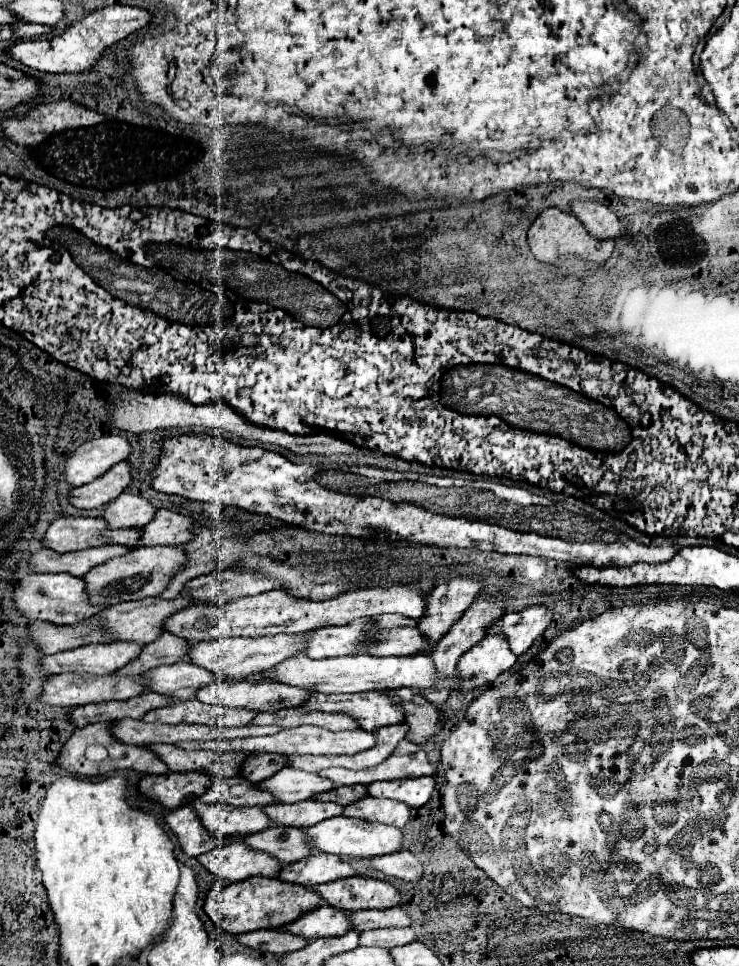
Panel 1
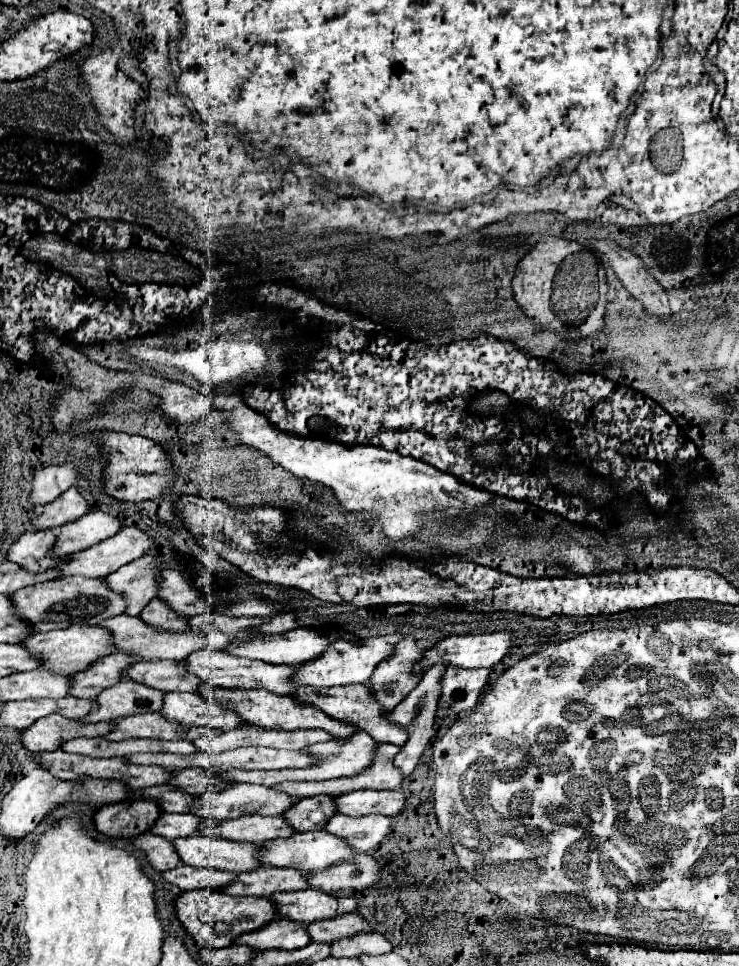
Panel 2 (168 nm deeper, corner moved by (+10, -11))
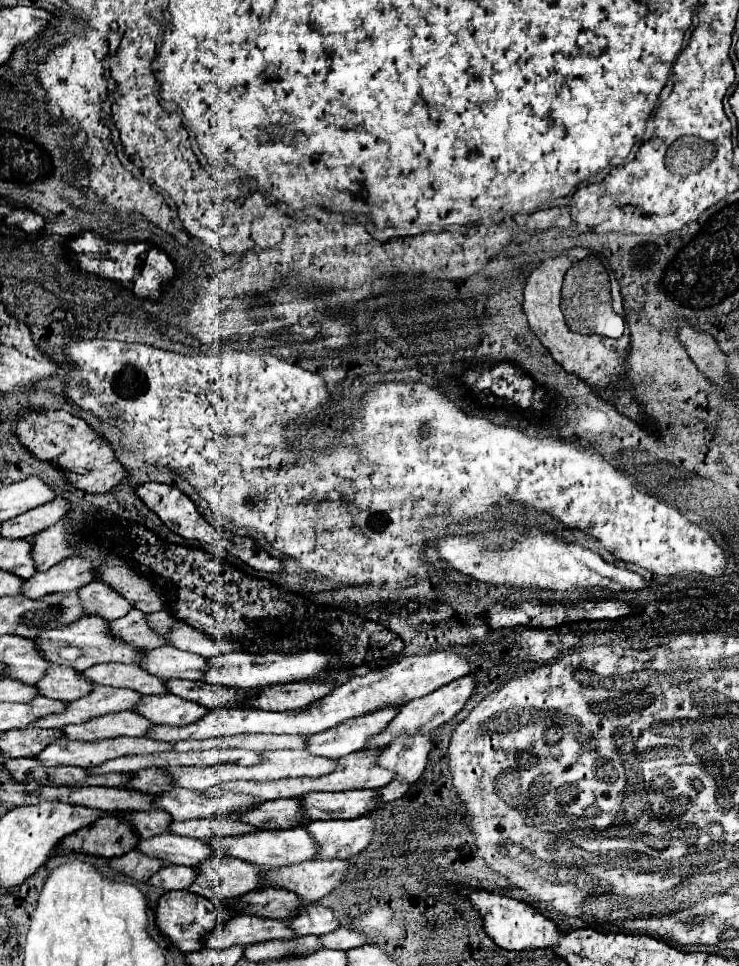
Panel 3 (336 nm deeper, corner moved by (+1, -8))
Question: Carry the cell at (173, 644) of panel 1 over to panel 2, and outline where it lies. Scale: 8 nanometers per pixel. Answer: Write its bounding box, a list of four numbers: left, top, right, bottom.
[71,652,135,698]

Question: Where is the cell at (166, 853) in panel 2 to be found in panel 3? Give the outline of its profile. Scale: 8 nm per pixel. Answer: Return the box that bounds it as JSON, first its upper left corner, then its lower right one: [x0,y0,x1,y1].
[110,851,162,881]

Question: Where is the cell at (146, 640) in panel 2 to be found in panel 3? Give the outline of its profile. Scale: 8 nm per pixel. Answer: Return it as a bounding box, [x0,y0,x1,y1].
[34,617,142,671]

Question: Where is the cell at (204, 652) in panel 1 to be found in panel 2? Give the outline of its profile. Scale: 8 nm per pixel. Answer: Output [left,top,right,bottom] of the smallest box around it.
[125,660,203,692]

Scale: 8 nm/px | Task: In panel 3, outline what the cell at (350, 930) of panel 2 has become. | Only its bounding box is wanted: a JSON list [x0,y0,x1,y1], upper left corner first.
[288,905,340,935]

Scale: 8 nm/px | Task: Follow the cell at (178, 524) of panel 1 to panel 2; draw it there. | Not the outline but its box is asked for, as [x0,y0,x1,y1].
[57,526,153,578]

